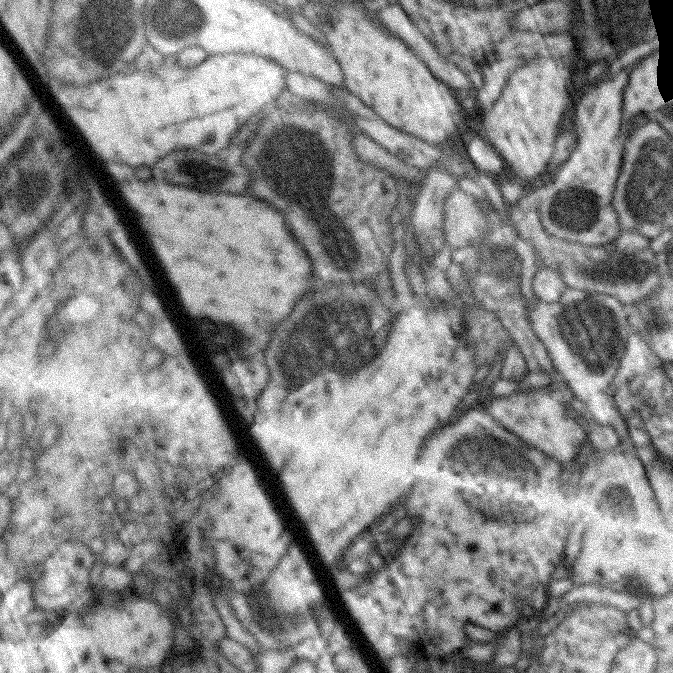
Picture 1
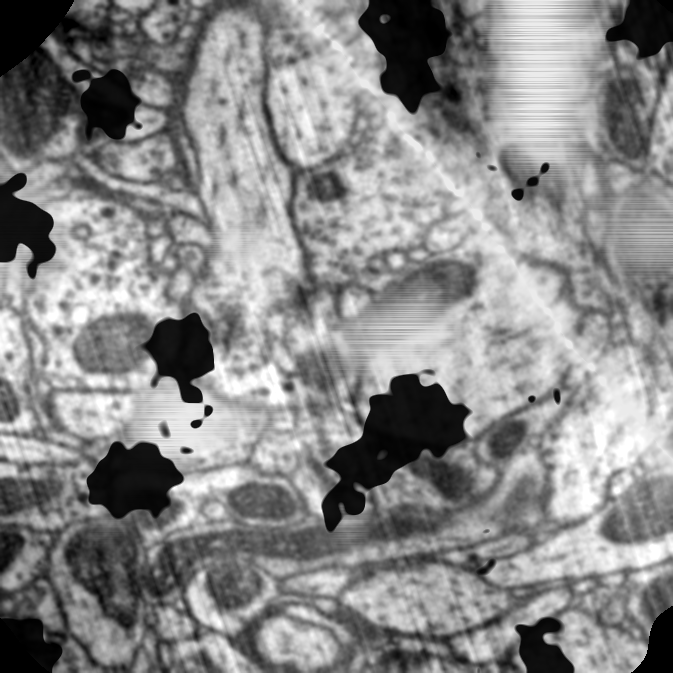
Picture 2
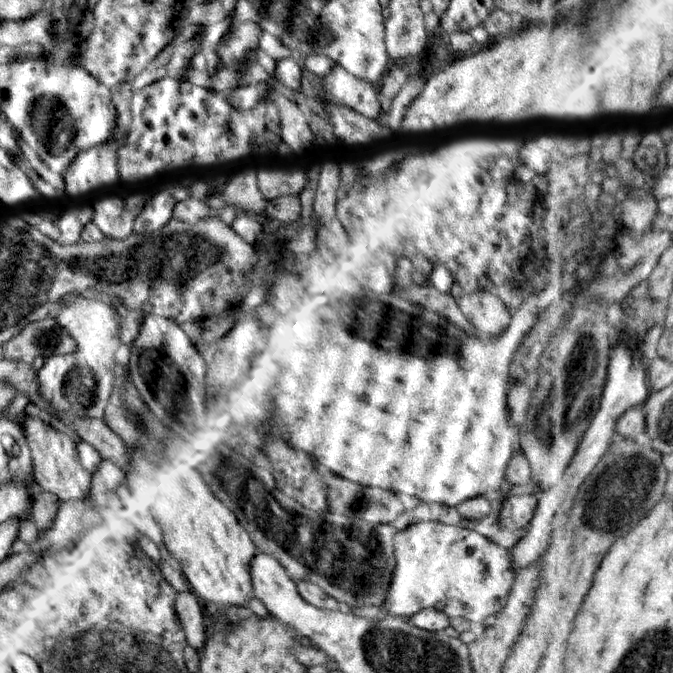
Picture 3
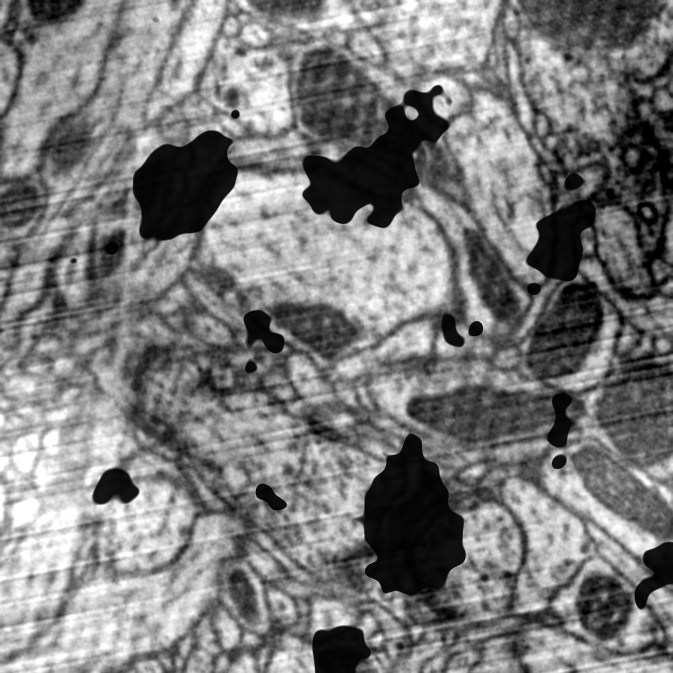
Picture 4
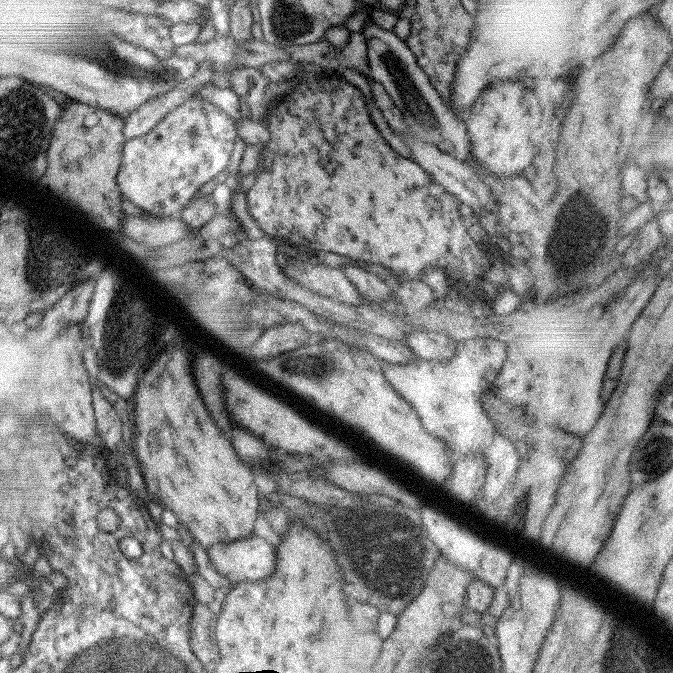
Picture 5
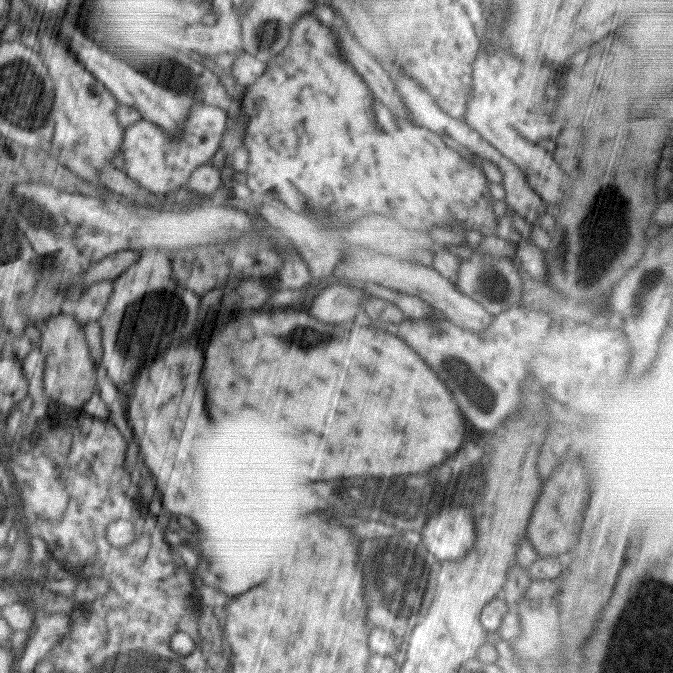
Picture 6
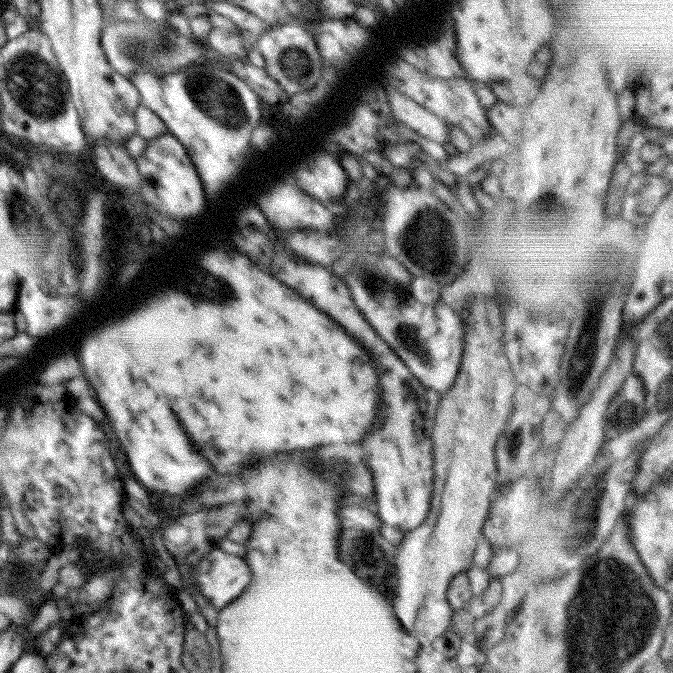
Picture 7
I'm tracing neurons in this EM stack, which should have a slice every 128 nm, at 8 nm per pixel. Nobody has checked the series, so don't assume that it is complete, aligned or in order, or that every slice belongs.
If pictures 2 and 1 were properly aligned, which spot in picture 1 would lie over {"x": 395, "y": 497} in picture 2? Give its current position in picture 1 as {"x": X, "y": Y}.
{"x": 363, "y": 201}

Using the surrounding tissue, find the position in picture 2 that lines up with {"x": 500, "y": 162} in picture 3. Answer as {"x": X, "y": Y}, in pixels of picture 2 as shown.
{"x": 347, "y": 133}

